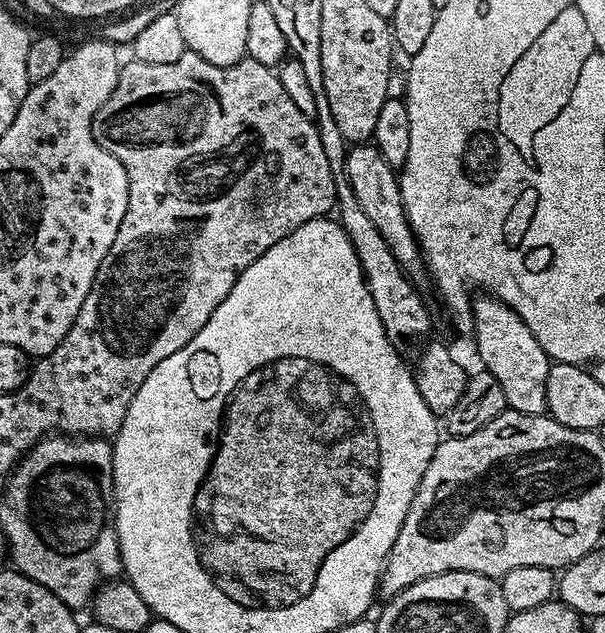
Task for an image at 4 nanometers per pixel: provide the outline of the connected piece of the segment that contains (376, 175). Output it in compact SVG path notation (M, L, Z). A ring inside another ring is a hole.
M364 142L354 145L347 153L347 174L349 184L357 196L358 205L365 210L365 215L380 231L381 238L388 244L393 258L408 273L414 274L418 268L424 267L425 261L421 255L419 240L415 237L415 231L411 229L409 218L405 214L405 206L399 189L399 178L396 169L381 158L381 154L375 148L374 143Z

